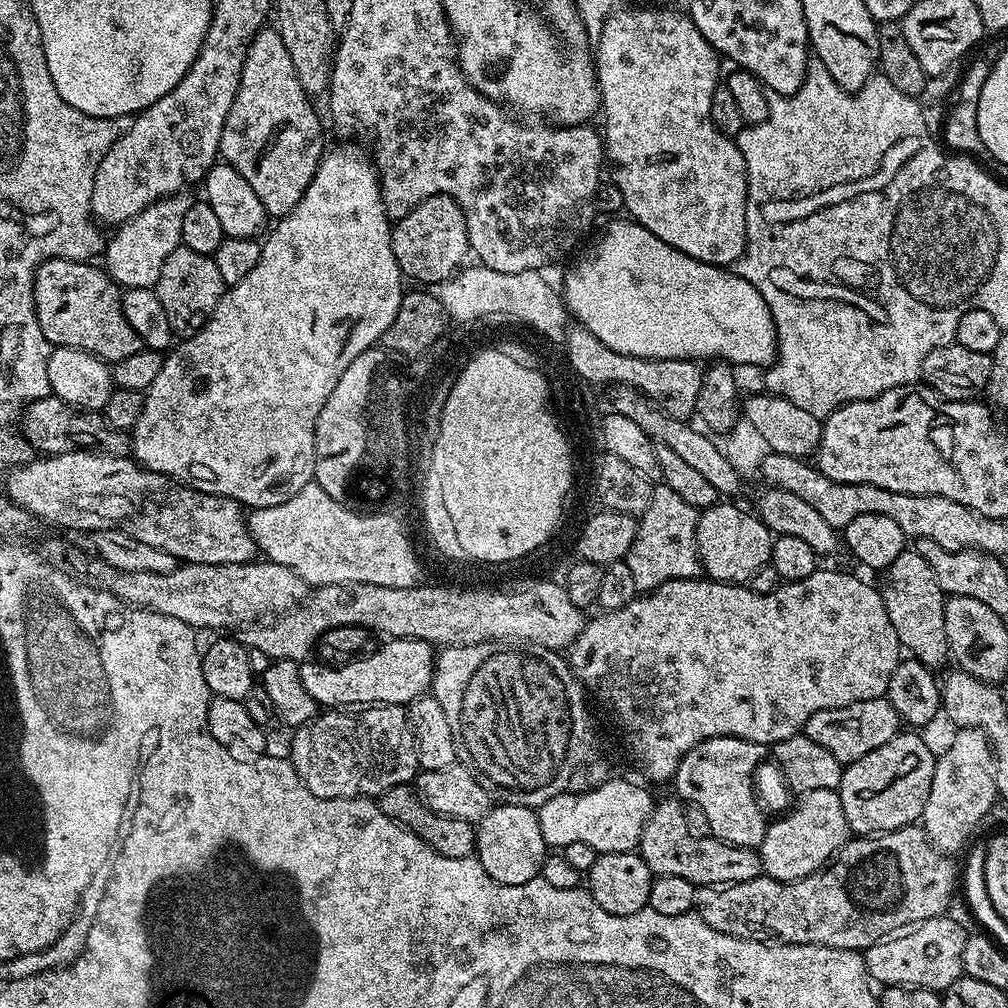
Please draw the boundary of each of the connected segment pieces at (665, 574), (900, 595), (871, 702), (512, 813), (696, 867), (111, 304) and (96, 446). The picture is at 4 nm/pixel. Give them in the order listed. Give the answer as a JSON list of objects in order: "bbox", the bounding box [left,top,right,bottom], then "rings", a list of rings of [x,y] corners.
[{"bbox":[626,482,701,594],"rings":[[[660,482],[653,487],[650,506],[646,506],[644,513],[638,517],[634,546],[630,546],[626,557],[634,574],[634,586],[637,590],[647,594],[671,580],[695,580],[701,575],[700,555],[696,549],[696,527],[699,521],[700,512],[680,495],[674,494],[674,490],[670,490],[668,484]]]},{"bbox":[880,548,950,669],"rings":[[[908,548],[890,566],[884,568],[880,576],[880,597],[901,647],[905,651],[910,650],[909,653],[928,668],[939,669],[938,666],[949,661],[950,650],[946,640],[946,593],[939,586],[934,570],[920,552]]]},{"bbox":[803,696,902,766],"rings":[[[879,696],[870,698],[866,702],[850,702],[850,706],[838,706],[830,710],[818,710],[818,714],[810,714],[803,735],[808,736],[810,742],[818,742],[818,746],[830,750],[830,754],[834,754],[834,758],[838,758],[841,766],[847,766],[858,758],[866,758],[866,754],[870,754],[870,750],[878,750],[878,746],[886,746],[886,742],[890,742],[890,738],[900,735],[901,731],[902,721],[894,710],[894,706],[887,698]]]},{"bbox":[475,803,549,886],"rings":[[[497,803],[475,825],[475,859],[482,862],[482,870],[499,884],[518,886],[522,882],[537,879],[545,856],[549,855],[548,843],[542,838],[542,826],[537,809],[524,804]]]},{"bbox":[638,798,763,886],"rings":[[[676,798],[655,801],[638,845],[640,856],[646,866],[650,866],[653,877],[671,874],[674,878],[686,878],[697,886],[723,886],[750,882],[763,873],[762,858],[757,849],[739,848],[708,834],[695,836],[683,807],[685,805]]]},{"bbox":[34,260,141,362],"rings":[[[43,260],[36,267],[34,306],[42,334],[58,348],[81,348],[105,362],[130,358],[141,350],[138,334],[122,314],[122,289],[103,267],[82,260]]]},{"bbox":[22,394,130,456],"rings":[[[51,394],[43,396],[40,400],[27,405],[22,412],[22,435],[29,445],[37,448],[37,453],[57,456],[63,452],[78,452],[81,450],[91,450],[102,452],[110,456],[128,456],[130,452],[130,440],[121,429],[111,428],[107,420],[100,412],[83,412],[81,408],[70,406],[62,402],[58,397]]]}]

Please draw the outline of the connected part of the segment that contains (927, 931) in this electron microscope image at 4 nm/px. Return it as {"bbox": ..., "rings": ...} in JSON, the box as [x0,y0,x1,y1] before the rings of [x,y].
{"bbox":[863,914,966,993],"rings":[[[945,914],[923,920],[911,930],[901,931],[863,949],[865,972],[880,986],[907,984],[913,988],[929,988],[943,993],[945,988],[964,975],[962,949],[966,946],[966,929],[950,917]]]}

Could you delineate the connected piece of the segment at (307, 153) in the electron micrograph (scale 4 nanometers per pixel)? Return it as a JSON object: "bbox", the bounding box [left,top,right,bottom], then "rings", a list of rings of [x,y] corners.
{"bbox":[219,26,326,217],"rings":[[[272,26],[261,28],[246,49],[238,94],[234,94],[226,126],[222,126],[219,155],[223,163],[250,182],[269,217],[285,216],[298,206],[326,151],[324,128],[311,102],[302,82],[298,82],[280,33]]]}

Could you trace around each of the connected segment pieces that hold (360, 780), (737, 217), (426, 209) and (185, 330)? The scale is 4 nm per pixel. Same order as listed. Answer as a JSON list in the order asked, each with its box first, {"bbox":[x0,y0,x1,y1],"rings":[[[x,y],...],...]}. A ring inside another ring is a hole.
[{"bbox":[290,704,420,800],"rings":[[[374,704],[371,706],[360,706],[355,710],[328,710],[323,714],[317,715],[311,724],[303,728],[295,729],[291,735],[292,753],[290,753],[290,759],[294,770],[298,774],[298,778],[304,780],[306,790],[310,790],[310,794],[314,794],[318,798],[326,798],[327,800],[342,798],[343,796],[379,798],[383,792],[390,790],[394,786],[415,781],[418,775],[418,769],[420,768],[420,755],[416,753],[416,735],[412,733],[412,727],[408,725],[407,711],[399,704]]]},{"bbox":[594,7,750,266],"rings":[[[617,7],[611,13],[606,21],[598,37],[598,41],[594,46],[594,59],[596,62],[596,82],[600,85],[600,107],[602,109],[602,120],[604,116],[604,128],[602,127],[602,139],[604,141],[604,150],[606,153],[607,163],[612,164],[611,179],[618,186],[618,190],[622,190],[622,198],[624,199],[624,212],[637,224],[646,226],[646,230],[650,230],[650,234],[654,234],[658,238],[662,238],[662,242],[666,242],[670,246],[674,246],[674,250],[682,250],[682,254],[686,254],[690,258],[698,258],[707,264],[719,264],[721,266],[735,265],[736,261],[744,255],[744,248],[750,242],[750,238],[746,234],[746,198],[748,197],[748,183],[746,182],[746,162],[742,158],[742,150],[736,145],[733,137],[722,134],[722,130],[718,130],[718,126],[714,126],[714,122],[710,118],[710,98],[714,98],[714,90],[721,83],[722,72],[720,76],[720,64],[722,65],[721,57],[716,51],[709,46],[708,40],[698,30],[698,26],[692,17],[685,14],[683,11],[675,12],[672,8],[622,8]]]},{"bbox":[392,196,470,286],"rings":[[[431,196],[415,204],[406,218],[395,221],[392,224],[392,249],[394,258],[398,262],[401,273],[412,280],[417,280],[420,286],[436,286],[443,280],[448,280],[461,271],[464,259],[469,259],[470,249],[468,247],[468,227],[466,218],[462,214],[460,204],[453,196]]]},{"bbox":[156,247,226,337],"rings":[[[179,247],[166,258],[166,266],[162,266],[162,274],[156,283],[156,293],[166,310],[166,318],[170,318],[170,326],[177,337],[193,336],[203,328],[212,317],[226,291],[222,282],[222,274],[218,274],[218,266],[213,257],[206,254],[194,254],[194,250]]]}]

